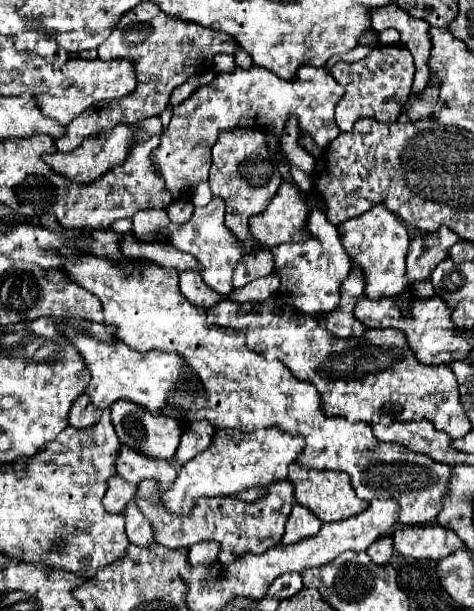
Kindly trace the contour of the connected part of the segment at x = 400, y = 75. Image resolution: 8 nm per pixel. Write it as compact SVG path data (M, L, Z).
M379 45L361 61L335 63L335 67L331 69L331 75L335 77L335 81L339 81L339 85L345 87L345 95L339 99L335 107L337 127L341 131L349 131L353 123L363 117L371 117L383 123L397 121L399 113L409 101L413 73L415 73L413 57L409 49L403 45Z

